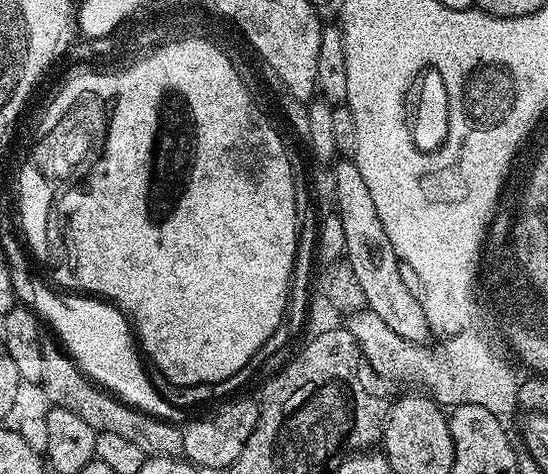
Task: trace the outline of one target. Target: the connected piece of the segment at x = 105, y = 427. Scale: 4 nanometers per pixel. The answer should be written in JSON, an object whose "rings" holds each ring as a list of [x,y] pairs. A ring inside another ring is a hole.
{"rings":[[[47,336],[42,339],[41,349],[43,350],[43,378],[40,385],[50,405],[71,410],[97,432],[118,434],[130,439],[135,446],[146,452],[146,455],[176,455],[181,451],[183,438],[178,425],[169,424],[165,420],[156,419],[132,408],[112,393],[95,385],[52,337],[49,339]]]}

